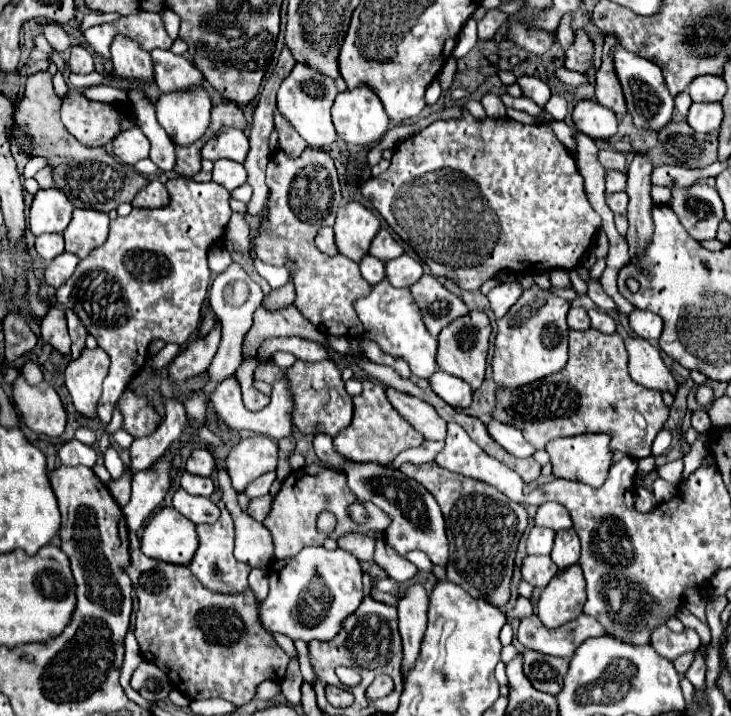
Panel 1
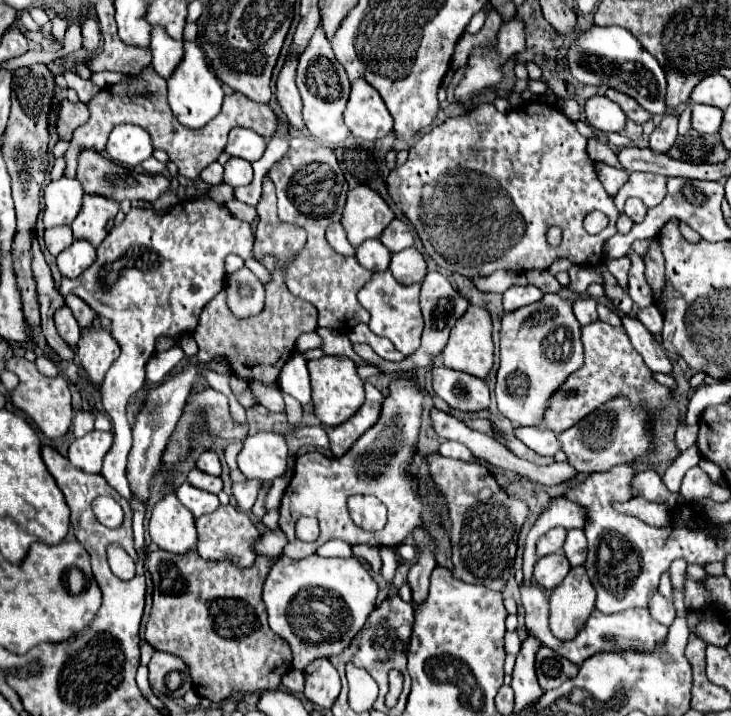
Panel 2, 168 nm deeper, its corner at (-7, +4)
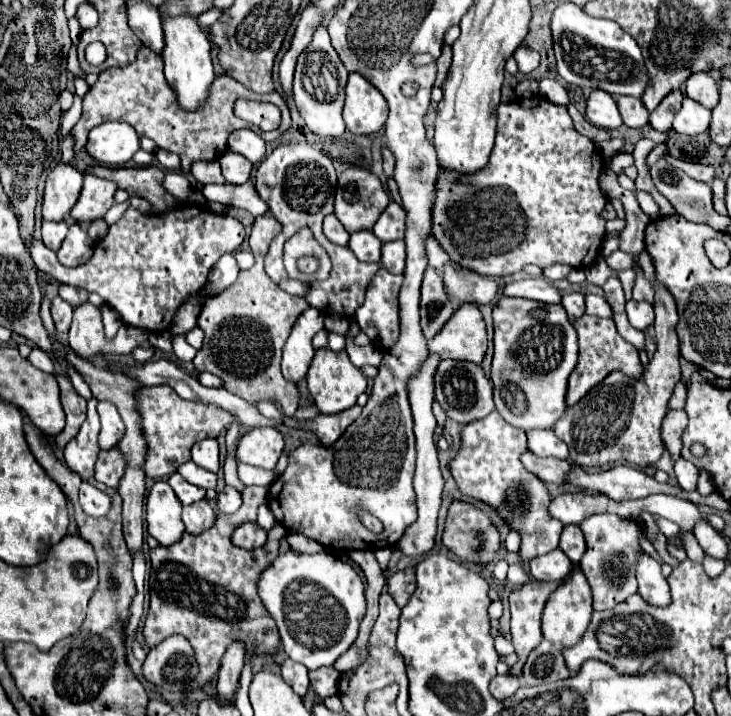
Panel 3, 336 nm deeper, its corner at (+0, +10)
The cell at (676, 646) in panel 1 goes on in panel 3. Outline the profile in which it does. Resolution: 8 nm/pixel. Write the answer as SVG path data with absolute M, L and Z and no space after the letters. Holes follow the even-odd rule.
M640 553L636 561L636 579L638 579L638 593L656 607L664 607L671 603L671 592L666 577L662 575L660 563L648 555Z

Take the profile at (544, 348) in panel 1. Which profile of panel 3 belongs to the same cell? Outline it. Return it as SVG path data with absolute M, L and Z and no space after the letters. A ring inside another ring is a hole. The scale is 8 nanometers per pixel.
M500 297L494 307L494 361L492 361L492 383L494 401L500 415L522 431L532 429L554 429L556 421L566 413L566 389L568 377L578 361L578 337L562 305L544 305L532 299Z

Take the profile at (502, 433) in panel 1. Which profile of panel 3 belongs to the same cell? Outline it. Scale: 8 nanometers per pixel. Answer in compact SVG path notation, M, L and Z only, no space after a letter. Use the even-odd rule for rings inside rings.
M534 429L528 435L528 449L536 457L556 457L556 459L568 459L568 447L564 441L560 441L554 431L550 429Z

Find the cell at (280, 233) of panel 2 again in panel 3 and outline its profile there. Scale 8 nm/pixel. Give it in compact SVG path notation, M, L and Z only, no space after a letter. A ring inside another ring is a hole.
M272 213L256 217L250 233L250 249L256 263L248 271L240 271L240 277L224 293L210 297L198 315L198 327L204 331L204 343L194 357L198 371L208 371L222 379L224 389L240 395L250 405L260 401L278 401L286 417L292 417L298 409L300 391L296 383L290 383L280 373L282 347L290 335L294 321L302 311L308 309L306 299L284 293L270 277L264 273L264 257L280 223L272 219Z

